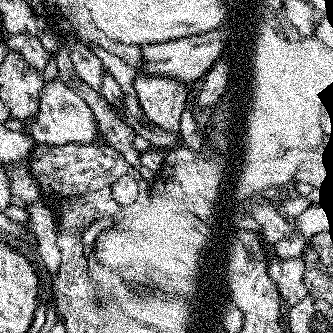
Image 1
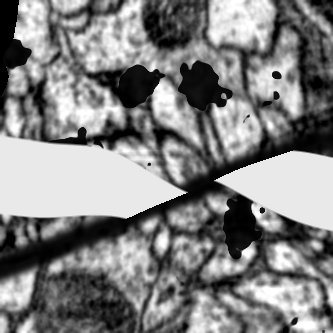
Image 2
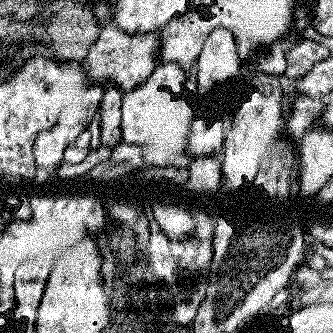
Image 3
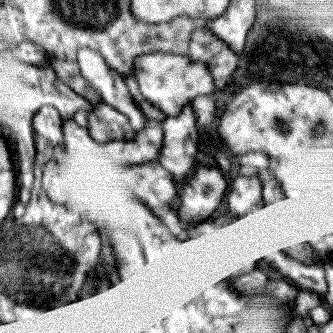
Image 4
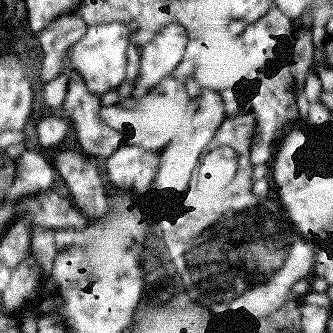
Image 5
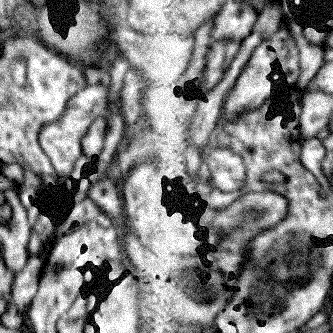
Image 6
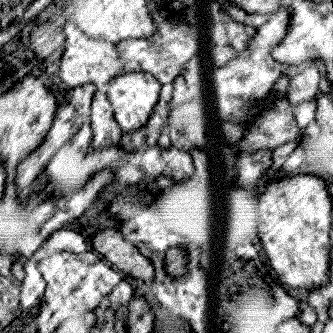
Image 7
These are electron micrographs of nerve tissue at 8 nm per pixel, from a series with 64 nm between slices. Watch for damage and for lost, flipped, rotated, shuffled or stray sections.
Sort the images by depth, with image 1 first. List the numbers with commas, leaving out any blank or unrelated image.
1, 6, 3, 7, 2, 5, 4

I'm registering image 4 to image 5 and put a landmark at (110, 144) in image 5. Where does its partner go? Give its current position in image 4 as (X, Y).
(161, 154)

